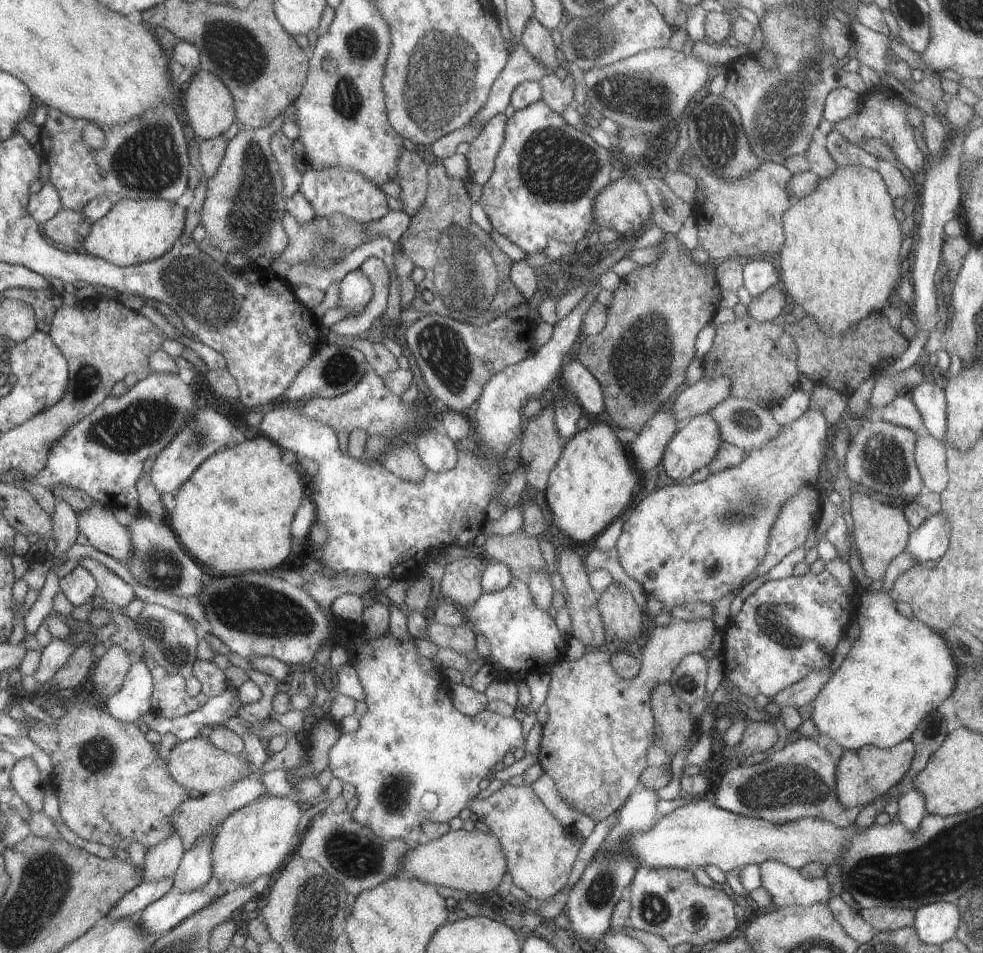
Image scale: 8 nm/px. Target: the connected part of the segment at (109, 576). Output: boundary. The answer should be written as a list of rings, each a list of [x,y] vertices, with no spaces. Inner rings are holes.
[[[83,556],[78,561],[80,566],[95,575],[99,585],[98,596],[100,601],[126,607],[135,598],[134,589],[100,561],[91,556]]]

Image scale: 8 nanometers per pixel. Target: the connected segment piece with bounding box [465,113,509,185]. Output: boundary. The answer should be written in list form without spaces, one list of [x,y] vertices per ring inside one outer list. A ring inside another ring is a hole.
[[[505,113],[497,114],[483,126],[482,132],[470,143],[470,148],[465,154],[471,174],[470,181],[486,184],[495,172],[495,158],[503,145],[508,119]]]

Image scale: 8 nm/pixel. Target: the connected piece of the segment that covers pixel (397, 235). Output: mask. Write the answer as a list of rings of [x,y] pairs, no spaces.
[[[392,211],[383,216],[379,221],[359,223],[345,214],[332,213],[328,216],[314,216],[310,222],[301,223],[287,212],[283,216],[283,226],[290,239],[290,248],[283,250],[273,261],[278,268],[278,276],[286,280],[286,270],[296,264],[307,266],[322,266],[330,268],[341,262],[344,257],[364,242],[372,240],[375,236],[384,236],[394,244],[400,242],[403,234],[411,226],[411,216],[404,211]]]

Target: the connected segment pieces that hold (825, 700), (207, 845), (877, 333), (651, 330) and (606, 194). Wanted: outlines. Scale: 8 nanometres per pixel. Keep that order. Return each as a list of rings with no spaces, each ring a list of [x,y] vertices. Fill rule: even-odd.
[[[868,591],[856,605],[854,622],[860,628],[860,637],[851,647],[842,665],[814,697],[812,720],[821,734],[836,740],[843,750],[858,750],[864,745],[889,749],[916,732],[917,726],[938,706],[953,695],[958,666],[943,635],[932,630],[916,617],[905,617],[897,609],[888,591]]]
[[[213,836],[201,839],[194,848],[185,851],[174,876],[171,891],[191,893],[204,888],[212,878],[212,845]]]
[[[876,311],[858,323],[858,330],[848,334],[828,336],[820,330],[815,318],[806,316],[795,323],[784,323],[783,329],[792,335],[799,352],[798,370],[809,376],[814,384],[831,388],[838,394],[850,396],[864,380],[877,374],[877,367],[887,359],[896,359],[910,346],[910,341],[895,330],[886,315]]]
[[[666,233],[663,236],[663,240],[659,244],[657,244],[656,247],[652,247],[652,248],[659,249],[658,258],[652,261],[650,264],[647,264],[646,266],[638,267],[634,272],[629,273],[624,278],[621,278],[618,288],[613,290],[612,304],[609,307],[607,307],[607,323],[606,326],[604,327],[604,330],[601,330],[598,334],[595,335],[587,335],[586,338],[584,338],[584,341],[580,344],[580,348],[578,348],[578,361],[580,361],[596,377],[596,380],[600,383],[600,386],[602,387],[603,396],[605,398],[605,407],[606,410],[608,411],[608,414],[610,414],[610,416],[613,418],[614,422],[616,422],[620,430],[632,430],[632,432],[635,432],[636,434],[638,434],[642,430],[643,426],[646,424],[646,422],[648,422],[648,419],[652,418],[652,415],[658,412],[660,406],[662,407],[663,404],[666,404],[666,402],[668,402],[670,398],[672,398],[672,394],[674,394],[674,390],[676,390],[676,388],[678,388],[680,384],[685,382],[685,370],[691,365],[691,362],[695,358],[695,344],[697,341],[698,333],[706,325],[710,324],[711,320],[713,319],[713,316],[715,315],[715,312],[719,309],[720,293],[722,289],[719,286],[716,278],[716,273],[719,271],[718,264],[712,260],[708,260],[706,263],[696,262],[696,260],[694,260],[694,258],[692,257],[692,251],[689,251],[688,249],[685,248],[685,246],[679,241],[679,238],[676,238],[675,233]]]
[[[614,176],[613,179],[595,196],[593,202],[593,220],[595,228],[612,229],[625,237],[638,235],[642,230],[642,222],[648,219],[652,205],[644,187],[636,178]]]

